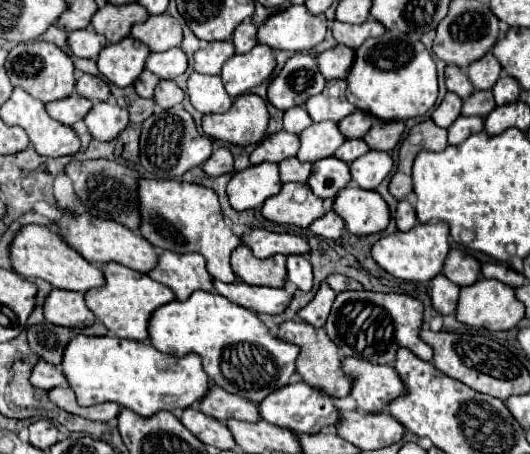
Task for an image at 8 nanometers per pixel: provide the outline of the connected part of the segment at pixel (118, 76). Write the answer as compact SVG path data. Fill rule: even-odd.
M125 37L115 45L107 45L97 59L99 73L117 87L133 85L141 71L145 69L145 59L149 55L149 47L133 37Z

